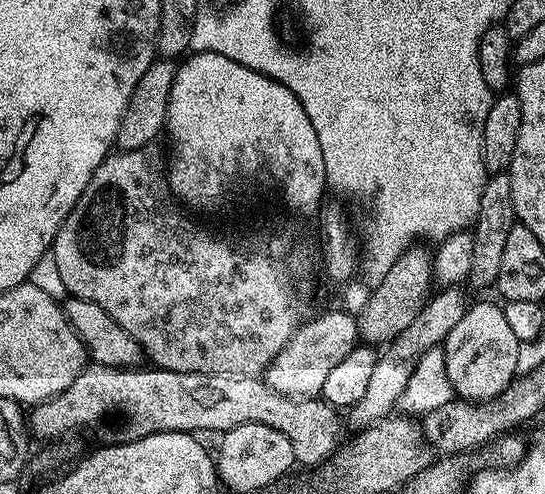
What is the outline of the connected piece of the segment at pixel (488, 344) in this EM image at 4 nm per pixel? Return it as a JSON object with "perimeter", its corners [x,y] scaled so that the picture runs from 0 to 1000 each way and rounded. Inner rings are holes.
{"perimeter":[[[884,609],[879,617],[864,615],[857,623],[851,646],[844,646],[844,654],[837,654],[837,662],[829,662],[822,670],[815,692],[820,759],[835,798],[846,810],[861,814],[886,814],[914,804],[927,785],[945,771],[950,755],[952,696],[932,656],[932,646],[925,646],[919,615],[905,617],[899,609]]]}

